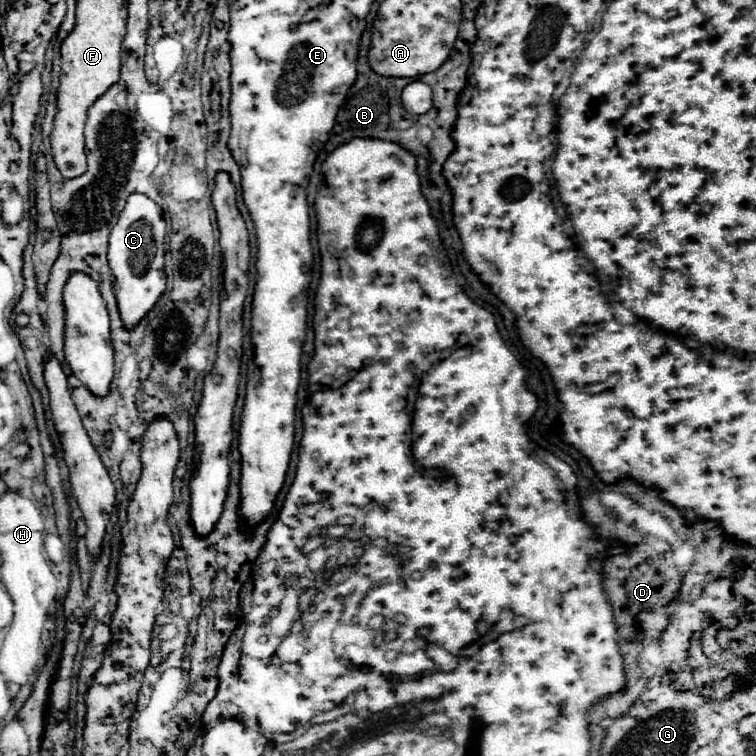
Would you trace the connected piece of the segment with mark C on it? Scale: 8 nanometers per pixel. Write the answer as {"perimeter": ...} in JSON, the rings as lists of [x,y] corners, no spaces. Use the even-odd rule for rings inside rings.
{"perimeter":[[[131,193],[117,225],[109,235],[109,267],[115,277],[115,297],[125,327],[135,327],[165,291],[165,233],[167,225],[161,207],[143,193]]]}

